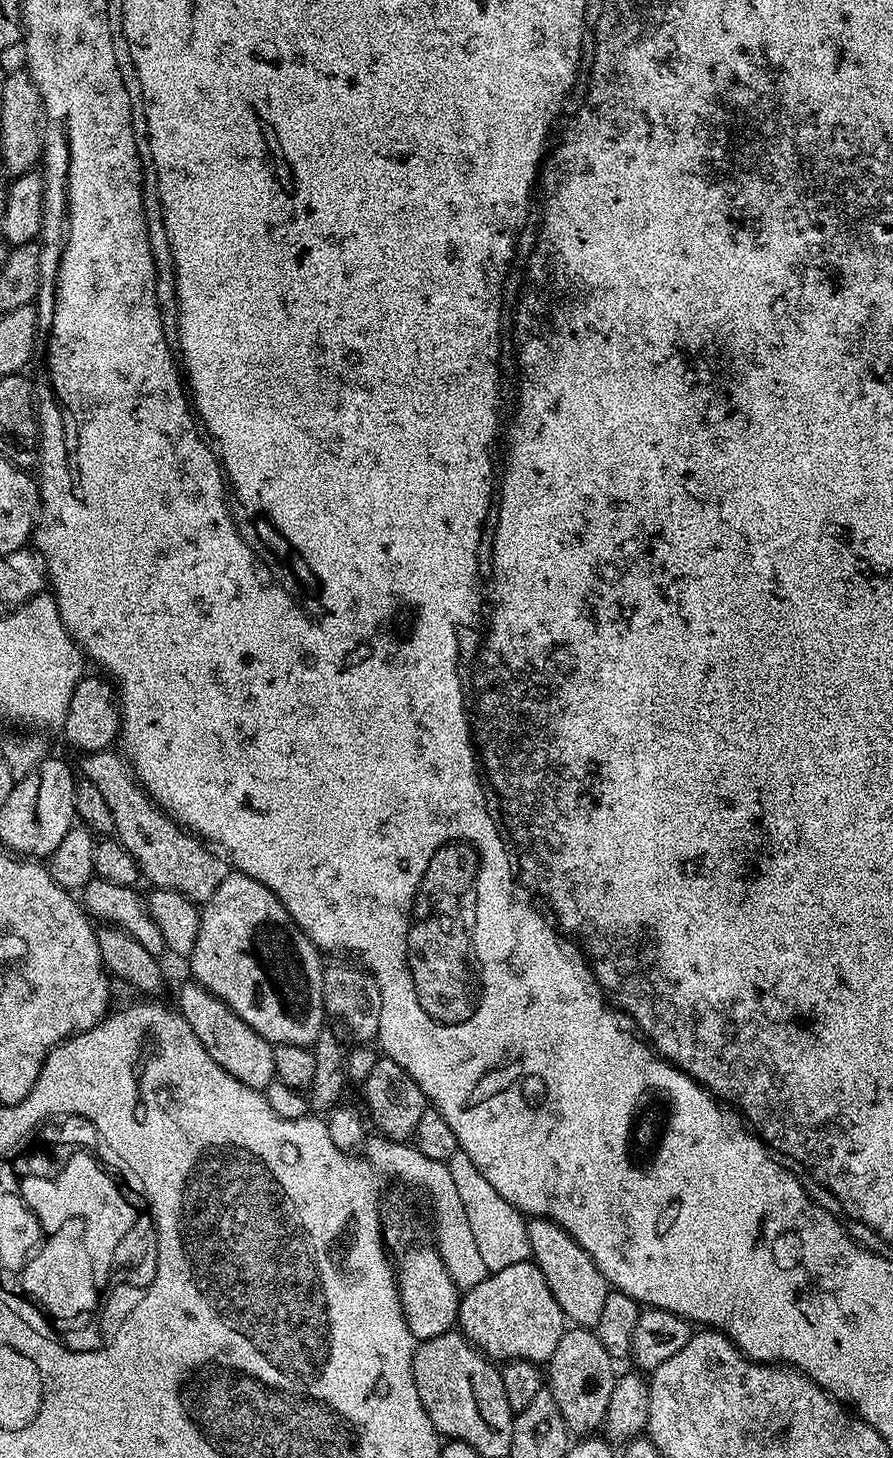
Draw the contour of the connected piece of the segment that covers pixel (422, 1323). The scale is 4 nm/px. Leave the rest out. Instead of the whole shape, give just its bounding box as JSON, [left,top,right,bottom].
[383,1208,461,1342]

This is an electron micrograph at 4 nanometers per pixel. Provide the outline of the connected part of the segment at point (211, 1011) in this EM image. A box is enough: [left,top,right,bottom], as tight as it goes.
[174,983,276,1090]

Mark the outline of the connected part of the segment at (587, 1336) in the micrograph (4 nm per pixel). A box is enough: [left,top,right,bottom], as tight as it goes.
[546,1327,616,1437]

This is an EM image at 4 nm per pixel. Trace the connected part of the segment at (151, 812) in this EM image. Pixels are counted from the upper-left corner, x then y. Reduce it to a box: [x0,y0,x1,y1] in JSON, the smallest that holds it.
[79,751,229,906]

